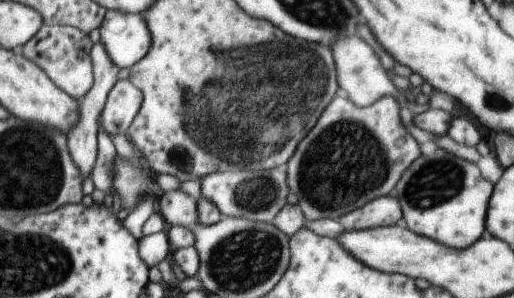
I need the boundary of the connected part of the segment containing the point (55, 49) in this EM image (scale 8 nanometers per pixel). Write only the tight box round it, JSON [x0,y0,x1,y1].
[22,25,96,101]

